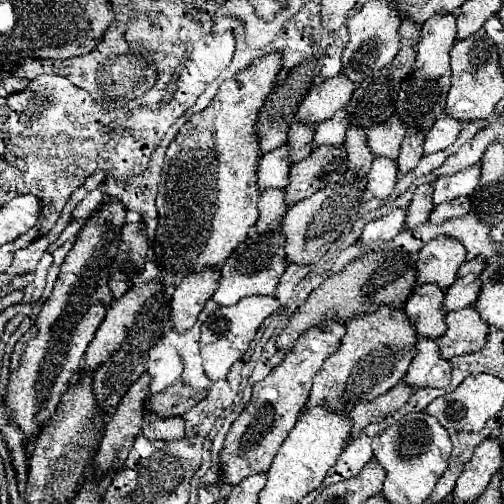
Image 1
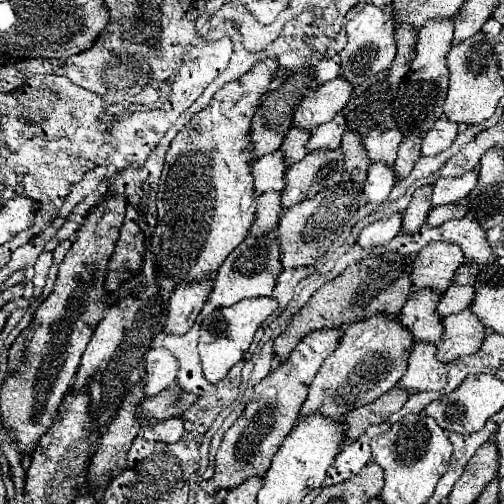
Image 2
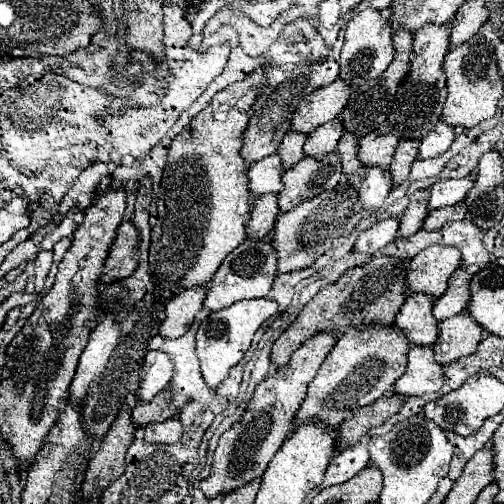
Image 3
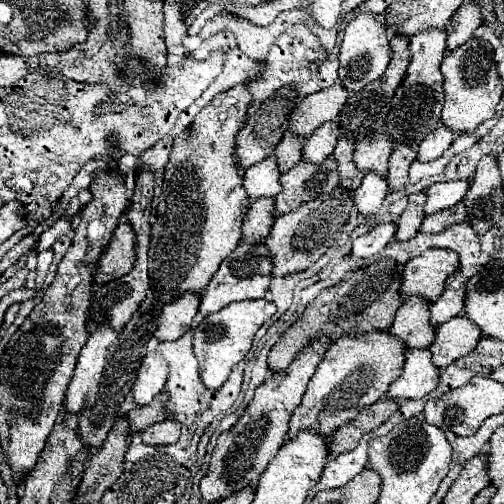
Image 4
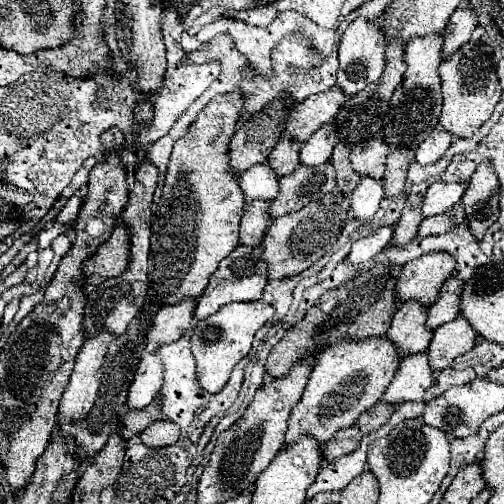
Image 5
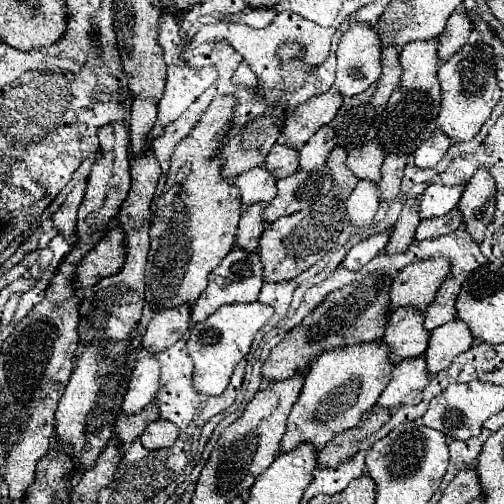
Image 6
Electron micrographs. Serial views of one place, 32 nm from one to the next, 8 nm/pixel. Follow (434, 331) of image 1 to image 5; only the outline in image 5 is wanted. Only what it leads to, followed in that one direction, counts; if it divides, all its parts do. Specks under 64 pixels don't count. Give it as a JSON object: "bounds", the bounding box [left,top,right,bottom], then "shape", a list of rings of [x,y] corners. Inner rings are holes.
{"bounds":[386,302,432,356],"shape":[[[420,302],[402,304],[392,316],[386,338],[396,346],[398,356],[412,356],[428,350],[432,332],[426,328],[426,310]]]}

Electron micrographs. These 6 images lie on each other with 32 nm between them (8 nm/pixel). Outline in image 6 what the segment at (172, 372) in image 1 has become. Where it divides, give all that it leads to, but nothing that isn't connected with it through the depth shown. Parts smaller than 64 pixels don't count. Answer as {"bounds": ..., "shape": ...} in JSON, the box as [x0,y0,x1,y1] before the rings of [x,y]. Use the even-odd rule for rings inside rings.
{"bounds":[122,354,160,416],"shape":[[[148,354],[142,360],[138,360],[122,400],[122,414],[132,416],[152,402],[158,390],[158,374],[160,374],[160,366],[154,354]]]}

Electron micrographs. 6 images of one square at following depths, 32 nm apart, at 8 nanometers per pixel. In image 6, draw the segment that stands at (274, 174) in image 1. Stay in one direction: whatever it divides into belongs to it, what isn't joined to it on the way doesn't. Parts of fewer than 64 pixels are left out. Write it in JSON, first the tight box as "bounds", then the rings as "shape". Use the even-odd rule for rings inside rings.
{"bounds":[234,168,276,204],"shape":[[[252,168],[234,178],[234,186],[240,192],[240,204],[268,204],[276,196],[276,180],[266,168]]]}

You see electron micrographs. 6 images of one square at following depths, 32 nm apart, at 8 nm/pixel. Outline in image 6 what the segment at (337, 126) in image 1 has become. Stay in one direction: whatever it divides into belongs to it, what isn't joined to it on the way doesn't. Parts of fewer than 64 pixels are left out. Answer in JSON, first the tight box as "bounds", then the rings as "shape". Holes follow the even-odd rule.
{"bounds":[298,126,334,172],"shape":[[[322,126],[308,142],[304,148],[300,148],[298,152],[298,164],[300,170],[304,172],[316,172],[316,168],[320,168],[330,150],[334,148],[334,132],[330,126]]]}

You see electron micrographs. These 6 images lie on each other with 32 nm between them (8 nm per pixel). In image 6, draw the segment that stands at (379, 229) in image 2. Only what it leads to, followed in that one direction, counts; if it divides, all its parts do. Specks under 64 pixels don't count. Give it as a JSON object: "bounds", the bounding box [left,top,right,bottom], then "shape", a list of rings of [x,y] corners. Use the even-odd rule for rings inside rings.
{"bounds":[342,232,390,270],"shape":[[[382,232],[382,234],[376,234],[376,236],[368,238],[368,240],[358,242],[356,246],[350,248],[342,266],[348,268],[348,270],[360,270],[364,264],[368,264],[372,258],[376,258],[380,254],[380,250],[386,246],[388,238],[390,238],[390,234]]]}

